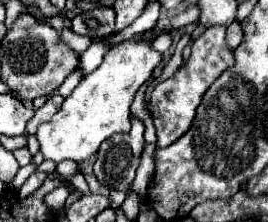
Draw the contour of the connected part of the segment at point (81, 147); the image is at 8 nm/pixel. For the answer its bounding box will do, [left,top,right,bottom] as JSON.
[34,36,162,164]

